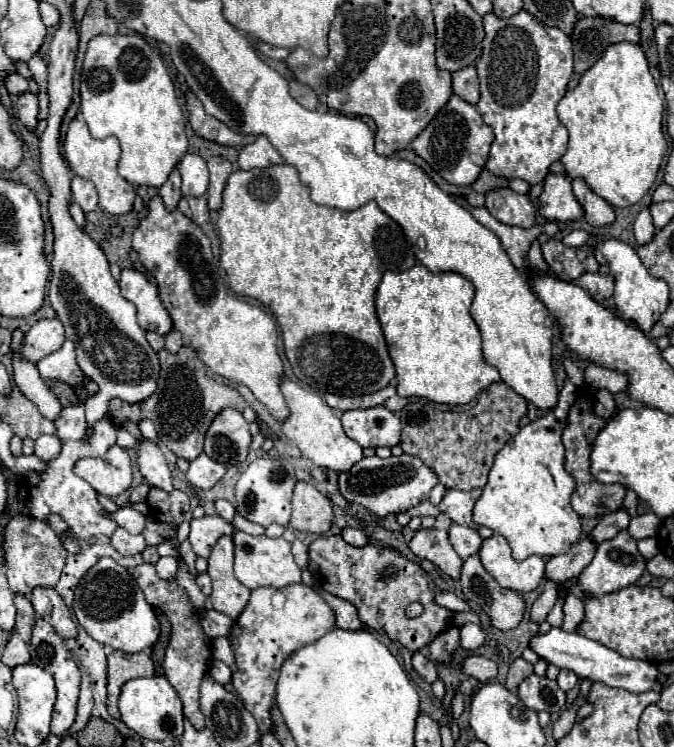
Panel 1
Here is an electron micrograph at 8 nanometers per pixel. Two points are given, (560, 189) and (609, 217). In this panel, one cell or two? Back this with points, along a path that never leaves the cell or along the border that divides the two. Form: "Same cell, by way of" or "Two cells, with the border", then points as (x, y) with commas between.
Two cells, with the border (571, 179), (574, 196), (584, 211), (583, 219)

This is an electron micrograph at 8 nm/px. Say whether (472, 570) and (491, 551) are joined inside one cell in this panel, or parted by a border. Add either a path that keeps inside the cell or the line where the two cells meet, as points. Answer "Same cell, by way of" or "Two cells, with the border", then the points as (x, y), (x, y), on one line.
Two cells, with the border (478, 555), (484, 568), (502, 588), (515, 590), (522, 594)

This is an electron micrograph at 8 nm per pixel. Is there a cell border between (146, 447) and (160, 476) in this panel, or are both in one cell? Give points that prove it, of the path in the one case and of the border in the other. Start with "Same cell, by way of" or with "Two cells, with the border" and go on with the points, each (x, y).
Same cell, by way of (153, 461)

